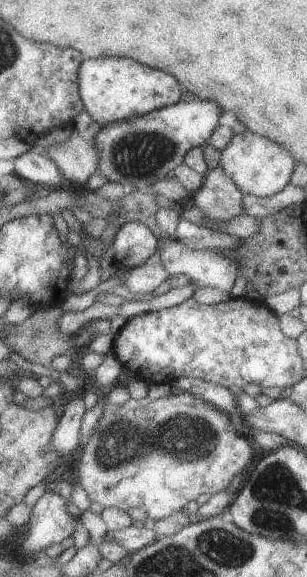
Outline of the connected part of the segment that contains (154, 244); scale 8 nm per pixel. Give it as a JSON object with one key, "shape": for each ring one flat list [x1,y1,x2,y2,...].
{"shape":[[142,221,124,224,111,251,117,255,118,263,128,270,144,265,160,249,160,239,156,231]]}

